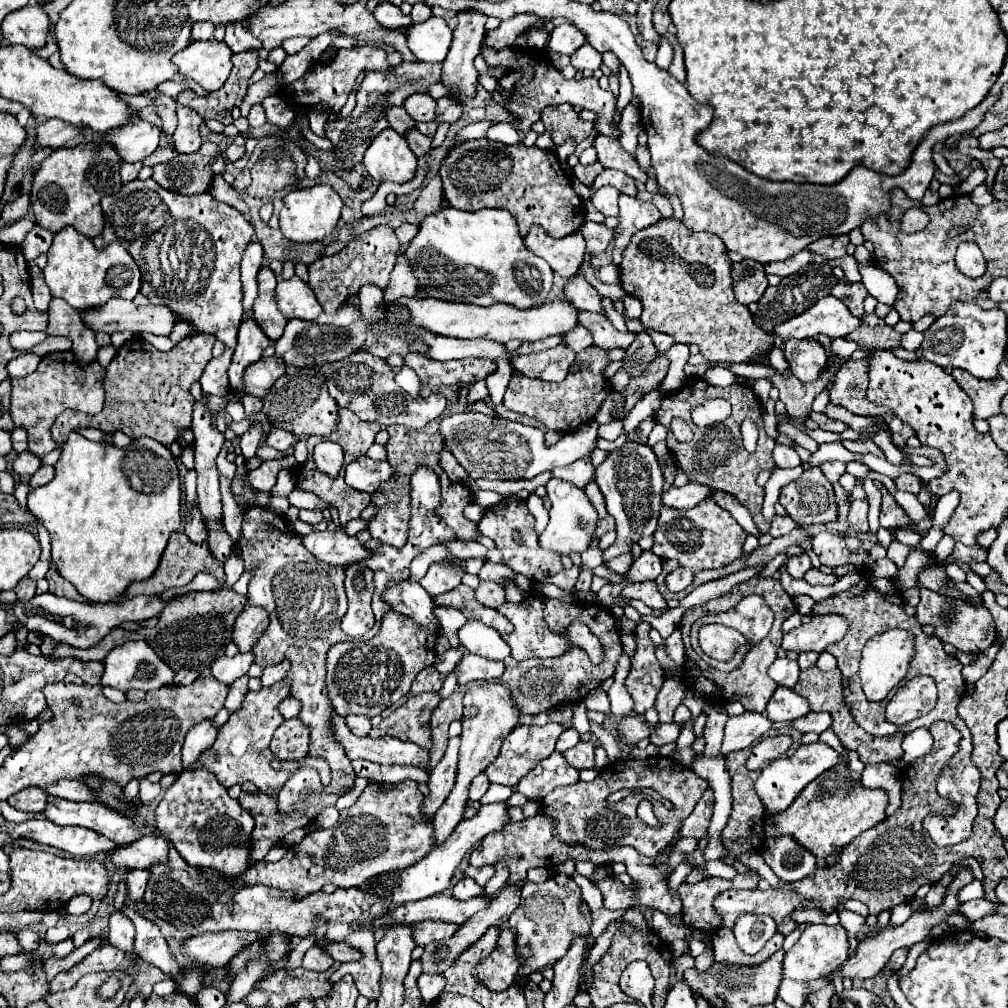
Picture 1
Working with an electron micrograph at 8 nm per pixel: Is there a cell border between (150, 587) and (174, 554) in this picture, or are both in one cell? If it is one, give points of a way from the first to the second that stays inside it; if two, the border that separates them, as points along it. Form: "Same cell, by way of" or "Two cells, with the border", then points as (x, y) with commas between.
Same cell, by way of (164, 571)

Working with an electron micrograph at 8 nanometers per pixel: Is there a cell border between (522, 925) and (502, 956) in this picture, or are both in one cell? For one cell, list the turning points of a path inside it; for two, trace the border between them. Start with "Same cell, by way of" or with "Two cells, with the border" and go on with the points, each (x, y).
Two cells, with the border (507, 927), (516, 935), (516, 956), (520, 957), (520, 967), (519, 970), (516, 970), (513, 984)

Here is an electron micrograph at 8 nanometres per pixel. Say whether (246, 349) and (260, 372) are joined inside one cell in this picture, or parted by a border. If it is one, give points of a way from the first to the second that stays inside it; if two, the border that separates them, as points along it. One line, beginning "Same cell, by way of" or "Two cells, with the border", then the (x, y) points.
Two cells, with the border (246, 392), (244, 372), (246, 372), (247, 367), (255, 364), (262, 357)

